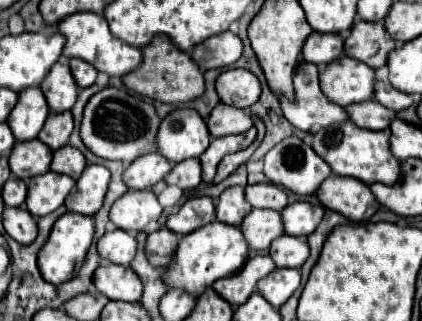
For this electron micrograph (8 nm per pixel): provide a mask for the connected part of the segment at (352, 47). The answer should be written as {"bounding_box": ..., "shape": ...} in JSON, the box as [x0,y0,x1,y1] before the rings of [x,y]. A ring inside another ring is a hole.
{"bounding_box":[345,22,397,68],"shape":[[[357,22],[345,40],[345,54],[365,62],[371,68],[387,64],[389,52],[397,48],[397,42],[387,36],[389,32],[381,22]]]}

